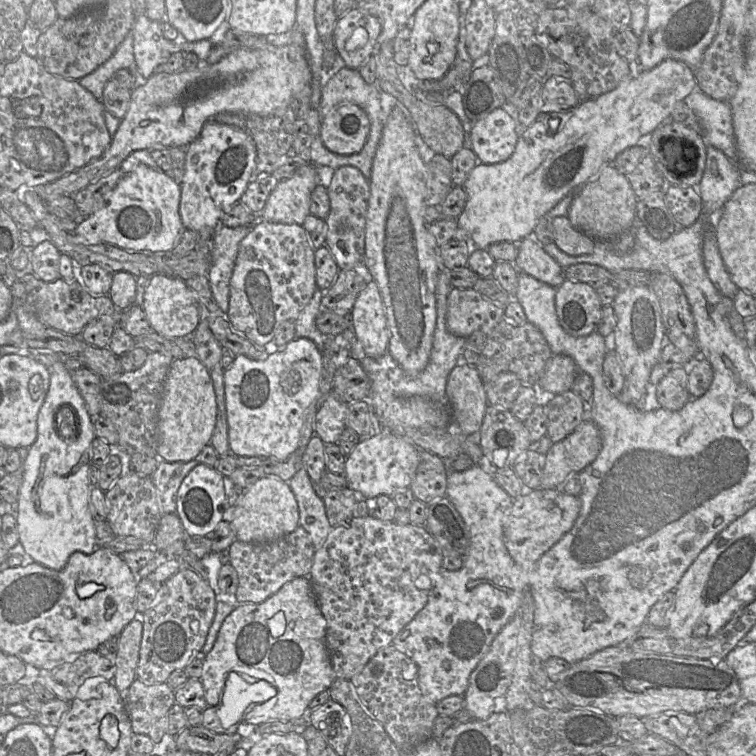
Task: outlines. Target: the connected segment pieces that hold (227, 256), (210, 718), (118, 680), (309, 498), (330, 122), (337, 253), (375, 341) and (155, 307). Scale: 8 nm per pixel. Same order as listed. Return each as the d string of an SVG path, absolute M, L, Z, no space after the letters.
M220 225L211 240L208 281L214 299L223 314L228 313L230 280L241 241L252 226L236 228Z
M230 672L220 704L202 711L201 726L218 734L237 733L249 706L264 703L276 694L277 689L265 680Z
M135 617L118 636L113 684L124 693L136 679L139 651L142 639L142 618Z
M304 466L286 483L298 504L299 525L309 533L314 549L318 550L323 546L332 528L323 499L315 493L312 480Z
M342 103L321 120L320 138L324 146L339 155L358 153L370 132L366 112L354 103Z
M354 166L325 170L320 176L330 199L330 211L325 219L327 234L325 245L330 250L339 269L363 268L365 254L366 219L370 197L369 180Z
M371 279L359 293L351 310L352 329L368 357L388 352L389 328L383 301L376 282Z
M154 275L150 278L142 308L152 330L169 339L191 337L203 317L209 317L201 307L198 294L185 281L167 275Z

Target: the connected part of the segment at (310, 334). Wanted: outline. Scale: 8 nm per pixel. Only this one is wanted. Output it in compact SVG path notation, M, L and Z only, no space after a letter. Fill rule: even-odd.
M317 288L304 310L295 320L296 338L310 339L321 352L324 350L325 343L328 341L328 336L322 334L316 327L316 318L320 313L320 304L323 293Z

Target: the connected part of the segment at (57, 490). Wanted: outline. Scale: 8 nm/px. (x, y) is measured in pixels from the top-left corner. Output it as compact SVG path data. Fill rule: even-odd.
M56 362L48 370L50 385L38 413L36 441L29 448L23 465L23 482L17 500L16 520L19 542L34 562L53 570L61 570L74 552L91 554L97 548L95 520L89 508L90 484L88 480L88 471L91 465L91 446L96 436L91 417L71 378L71 373L61 362ZM63 407L73 411L75 420L71 419L71 424L61 432L59 422L61 408Z

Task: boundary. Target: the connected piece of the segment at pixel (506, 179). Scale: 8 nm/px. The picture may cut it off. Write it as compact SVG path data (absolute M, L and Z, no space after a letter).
M666 59L651 70L636 71L636 74L633 74L631 77L621 82L613 90L599 95L596 98L580 102L580 104L573 111L564 113L565 115L557 115L557 117L552 118L550 115L547 115L547 113L540 113L538 118L519 136L515 150L507 160L494 164L478 162L472 169L463 185L467 194L467 201L464 210L457 218L458 227L464 230L473 240L476 247L480 249L488 249L491 244L496 242L511 242L518 244L524 238L532 236L538 220L545 216L565 196L570 193L575 193L586 182L595 177L606 164L612 164L617 155L625 149L642 142L642 138L644 136L651 134L657 127L667 120L672 120L671 113L675 104L688 97L696 89L696 87L697 83L694 73L687 64L674 59Z

